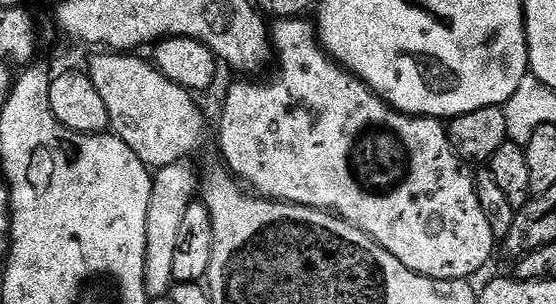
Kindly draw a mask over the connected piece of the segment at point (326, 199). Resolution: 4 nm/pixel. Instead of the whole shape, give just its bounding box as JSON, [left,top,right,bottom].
[219,17,497,280]

